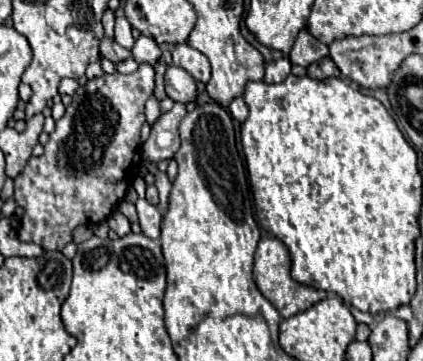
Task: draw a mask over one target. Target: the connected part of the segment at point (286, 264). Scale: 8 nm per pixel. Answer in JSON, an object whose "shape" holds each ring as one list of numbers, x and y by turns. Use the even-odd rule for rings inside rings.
{"shape":[[265,236,259,240,259,246,255,250,255,266,253,266,253,280,259,288,259,292,277,308,277,312,283,316,283,318,289,318,297,312,303,312,307,308,311,308,315,302,327,298,327,294,323,290,317,290,313,286,307,286,307,284,299,284,291,278,289,274,291,270,291,258,289,258,289,250,287,246,279,240,279,238,273,238,273,236]]}

